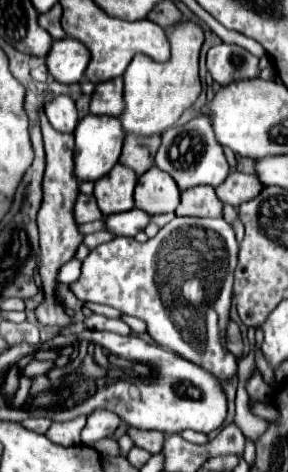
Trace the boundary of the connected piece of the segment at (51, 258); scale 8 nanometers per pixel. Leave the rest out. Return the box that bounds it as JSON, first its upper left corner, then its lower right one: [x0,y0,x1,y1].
[37,107,83,325]

